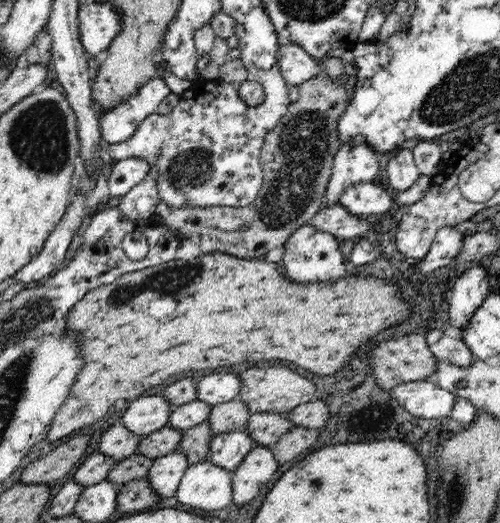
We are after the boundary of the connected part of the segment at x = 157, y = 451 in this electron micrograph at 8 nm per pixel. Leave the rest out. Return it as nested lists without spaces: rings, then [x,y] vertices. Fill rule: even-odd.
[[[171,426],[161,427],[149,435],[142,436],[137,447],[137,454],[141,454],[152,460],[163,457],[168,453],[178,450],[182,432]]]

